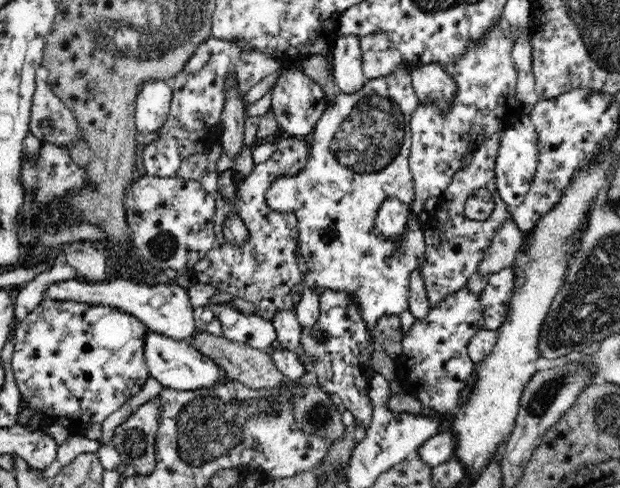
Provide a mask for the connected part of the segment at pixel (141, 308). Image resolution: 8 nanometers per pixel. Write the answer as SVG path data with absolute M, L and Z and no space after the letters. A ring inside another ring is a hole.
M70 279L49 284L46 287L45 298L52 300L73 300L84 304L102 304L107 307L116 307L128 312L142 321L152 332L168 336L176 340L189 341L197 328L193 318L191 298L187 288L180 287L174 281L160 283L154 286L142 286L128 280L115 280L112 282L84 282L84 280Z

